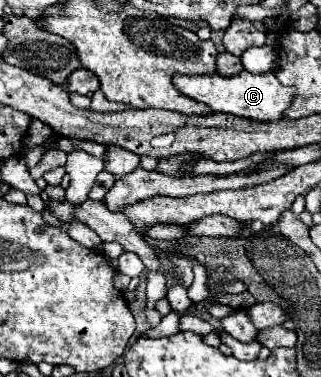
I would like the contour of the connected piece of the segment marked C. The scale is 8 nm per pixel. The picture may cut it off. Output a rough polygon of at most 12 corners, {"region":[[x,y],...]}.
{"region":[[273,73],[175,75],[213,111],[279,121],[293,87]]}

